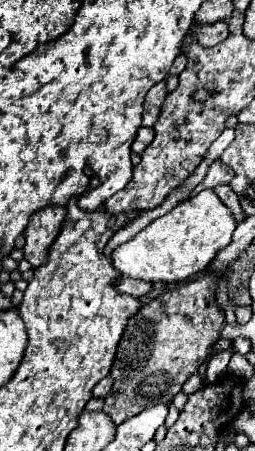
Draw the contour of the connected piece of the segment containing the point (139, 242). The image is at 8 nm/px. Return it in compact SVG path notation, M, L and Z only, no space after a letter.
M204 189L196 197L182 201L170 213L150 223L130 241L116 247L112 251L112 263L124 277L180 283L192 279L208 267L216 253L232 241L236 225L238 223L234 221L230 209L218 199L218 195L212 189Z

